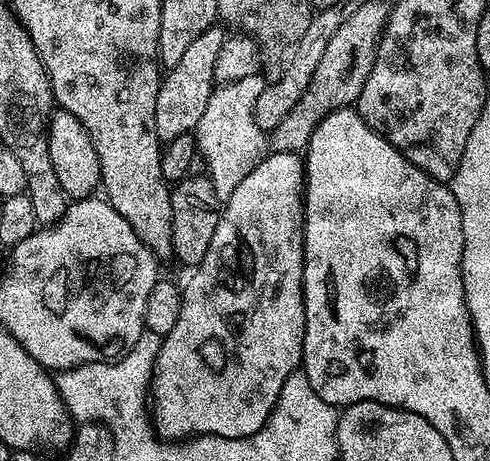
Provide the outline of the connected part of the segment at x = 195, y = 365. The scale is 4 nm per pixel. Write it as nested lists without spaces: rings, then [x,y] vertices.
[[[275,151],[261,158],[260,162],[242,180],[223,203],[214,240],[200,265],[191,271],[192,279],[182,286],[182,312],[170,332],[163,335],[160,351],[152,369],[150,387],[150,417],[161,439],[187,440],[202,434],[223,438],[249,438],[257,434],[272,415],[282,384],[301,365],[304,356],[304,158],[299,153]]]

